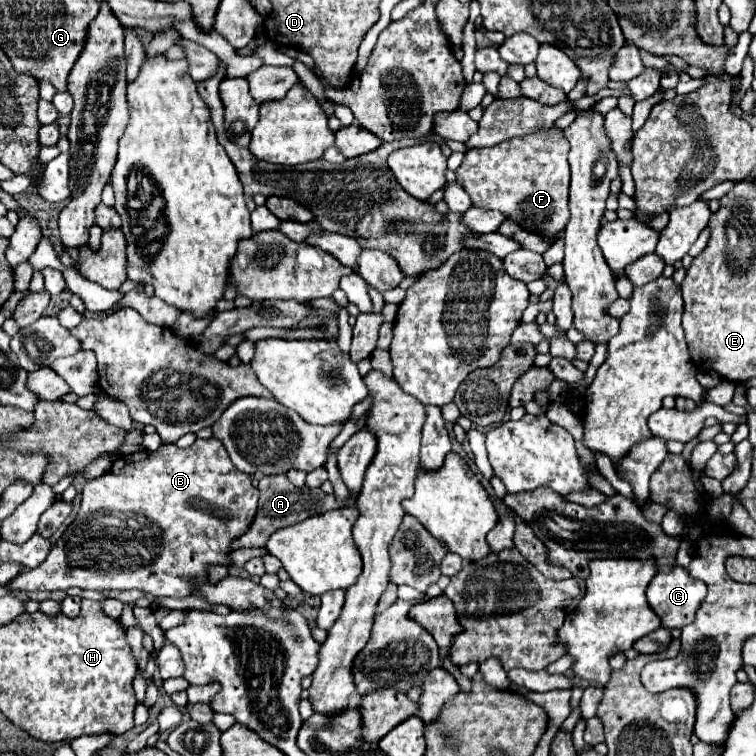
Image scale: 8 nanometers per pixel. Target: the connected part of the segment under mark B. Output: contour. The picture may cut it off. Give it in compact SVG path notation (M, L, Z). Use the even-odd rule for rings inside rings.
M214 437L212 439L196 439L186 449L180 449L176 445L160 445L156 451L142 449L142 451L132 453L132 455L122 455L112 463L112 467L104 475L100 475L98 479L92 479L84 485L78 515L68 525L64 535L52 545L46 561L40 563L36 569L22 571L8 585L12 589L12 595L18 595L18 593L28 593L28 591L68 591L70 587L94 589L94 591L104 591L104 589L106 591L126 591L128 583L148 583L146 591L150 595L156 595L156 597L188 597L192 593L192 583L194 581L196 583L208 581L208 567L210 565L226 565L226 567L232 565L232 559L230 559L230 553L234 551L232 541L234 541L234 537L244 535L244 529L248 529L248 525L252 525L252 517L256 517L256 509L258 509L258 489L250 483L250 477L246 473L240 473L232 465L226 449Z

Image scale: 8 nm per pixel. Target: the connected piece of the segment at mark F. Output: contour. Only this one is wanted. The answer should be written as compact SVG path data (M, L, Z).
M540 129L532 135L516 137L512 141L494 145L494 147L480 147L470 149L456 171L466 193L472 197L474 207L482 209L498 209L502 211L510 221L518 223L524 229L556 237L564 231L564 225L568 223L568 183L570 183L570 169L568 169L568 141L564 139L562 131L552 129Z

